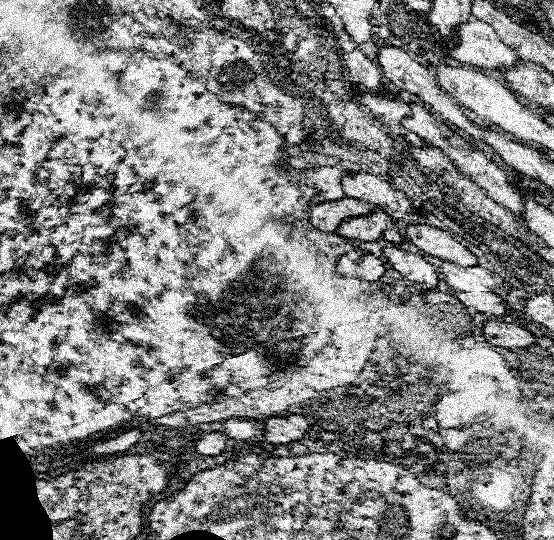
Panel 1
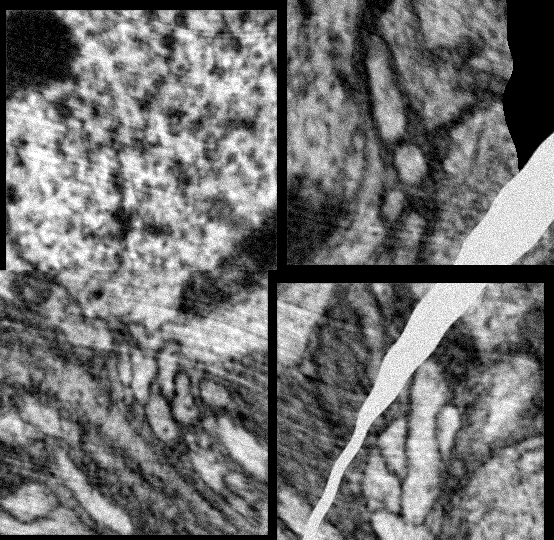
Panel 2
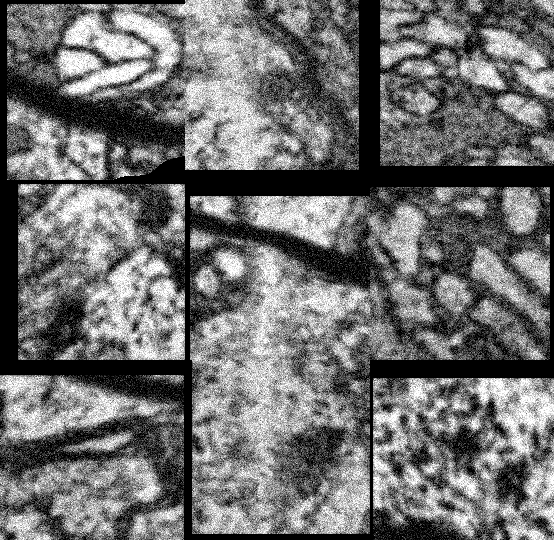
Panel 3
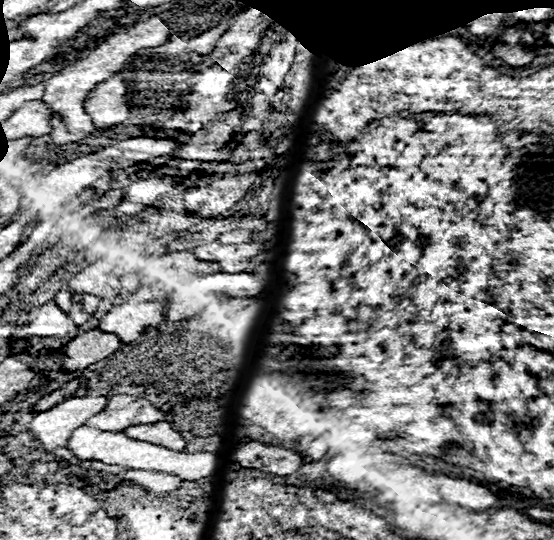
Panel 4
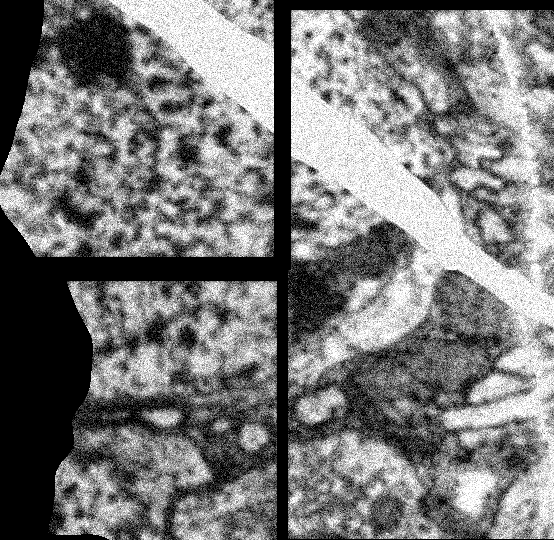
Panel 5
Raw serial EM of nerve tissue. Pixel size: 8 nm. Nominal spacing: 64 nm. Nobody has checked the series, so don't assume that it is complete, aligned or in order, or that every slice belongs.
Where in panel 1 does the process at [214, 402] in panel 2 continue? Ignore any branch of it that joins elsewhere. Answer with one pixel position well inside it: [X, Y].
[363, 265]

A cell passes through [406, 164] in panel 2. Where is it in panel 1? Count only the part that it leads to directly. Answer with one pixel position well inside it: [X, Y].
[211, 445]

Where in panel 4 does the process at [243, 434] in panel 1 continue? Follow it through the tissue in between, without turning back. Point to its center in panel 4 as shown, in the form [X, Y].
[315, 450]

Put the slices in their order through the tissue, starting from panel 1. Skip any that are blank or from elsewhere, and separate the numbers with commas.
1, 3, 5, 4, 2

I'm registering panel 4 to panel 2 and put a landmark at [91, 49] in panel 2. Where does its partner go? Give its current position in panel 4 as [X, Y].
[543, 231]

